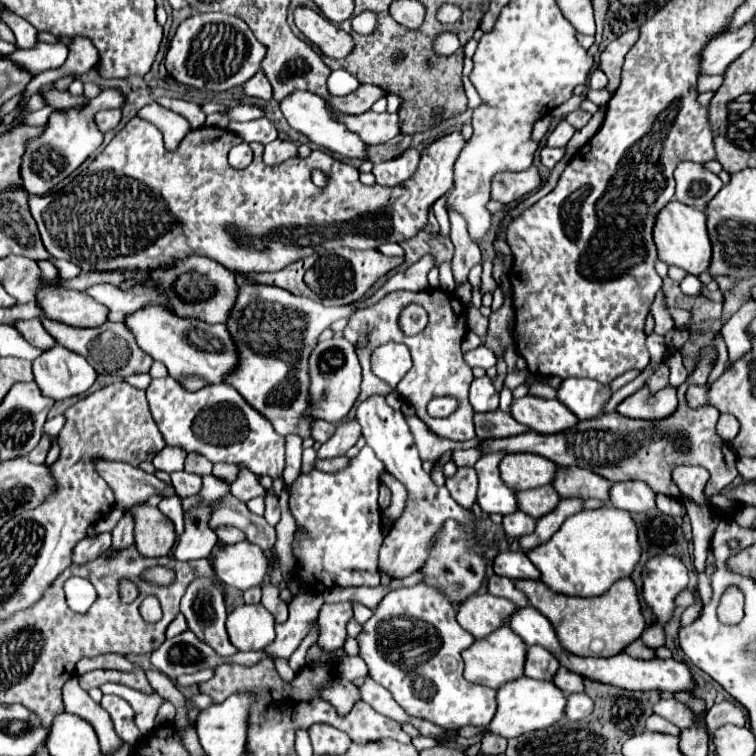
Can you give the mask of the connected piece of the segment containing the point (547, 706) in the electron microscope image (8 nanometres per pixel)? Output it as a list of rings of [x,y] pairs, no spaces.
[[[521,676],[513,682],[507,682],[507,684],[497,688],[497,710],[495,710],[493,720],[489,722],[489,726],[483,732],[479,732],[469,739],[458,735],[453,742],[465,748],[474,744],[481,744],[481,740],[487,732],[501,736],[501,738],[507,738],[507,740],[517,738],[525,732],[533,732],[533,730],[547,728],[547,726],[555,724],[557,720],[563,718],[563,708],[565,708],[565,694],[553,682],[541,682],[541,680]]]

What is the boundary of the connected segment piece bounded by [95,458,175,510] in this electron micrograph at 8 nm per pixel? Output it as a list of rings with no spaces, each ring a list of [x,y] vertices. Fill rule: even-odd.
[[[97,458],[95,468],[97,474],[113,490],[115,504],[121,510],[129,510],[131,506],[145,502],[153,494],[163,494],[163,496],[175,494],[175,490],[169,484],[157,480],[153,474],[147,474],[131,464],[105,462],[103,458]]]

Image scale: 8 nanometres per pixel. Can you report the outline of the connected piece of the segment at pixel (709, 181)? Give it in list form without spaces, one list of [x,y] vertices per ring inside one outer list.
[[[681,162],[675,170],[675,180],[675,200],[697,210],[699,206],[705,206],[705,202],[709,202],[709,198],[713,198],[713,194],[717,194],[723,186],[717,174],[697,162]]]

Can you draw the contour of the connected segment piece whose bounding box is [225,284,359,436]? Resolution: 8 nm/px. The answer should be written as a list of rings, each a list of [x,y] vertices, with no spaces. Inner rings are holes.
[[[245,284],[237,290],[235,306],[225,322],[235,346],[237,346],[237,366],[225,376],[225,384],[233,386],[255,410],[259,410],[271,424],[273,430],[281,436],[295,432],[297,424],[309,424],[309,418],[303,416],[307,400],[309,400],[309,374],[307,374],[307,358],[317,344],[319,334],[339,318],[347,318],[357,312],[359,304],[349,304],[343,308],[327,308],[309,298],[297,298],[281,288],[263,286],[263,284]]]

